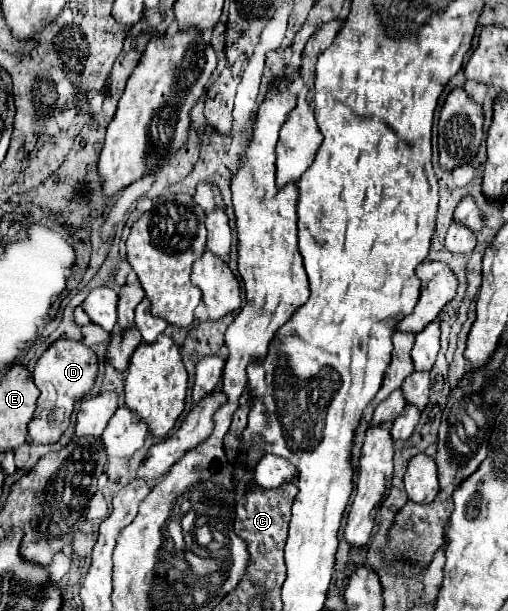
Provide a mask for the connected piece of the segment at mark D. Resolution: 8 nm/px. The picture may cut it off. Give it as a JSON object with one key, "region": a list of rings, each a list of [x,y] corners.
{"region":[[[68,338],[56,340],[40,356],[34,368],[34,384],[40,390],[40,398],[38,398],[38,408],[34,412],[34,418],[28,424],[28,434],[34,444],[58,442],[58,438],[64,434],[64,430],[70,424],[74,404],[94,388],[96,376],[98,376],[98,358],[94,350],[88,348],[84,342],[76,342]]]}

